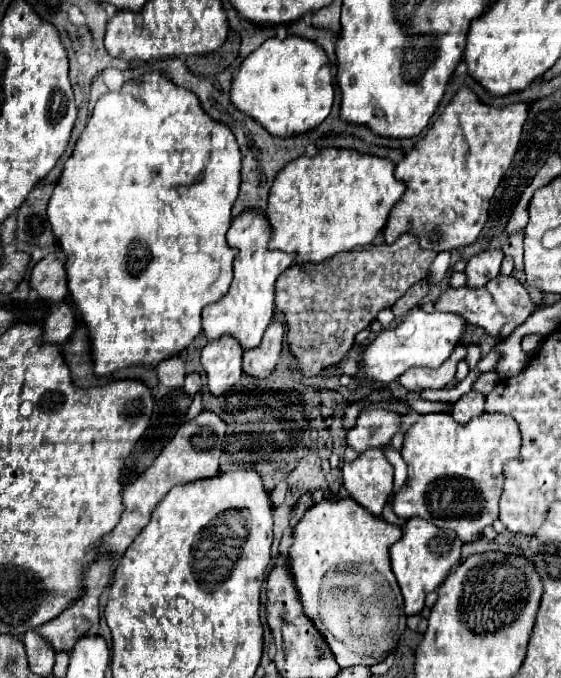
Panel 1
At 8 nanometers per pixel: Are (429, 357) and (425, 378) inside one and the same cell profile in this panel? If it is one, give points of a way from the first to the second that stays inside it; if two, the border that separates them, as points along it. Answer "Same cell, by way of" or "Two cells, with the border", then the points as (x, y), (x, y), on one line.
Two cells, with the border (398, 381), (399, 376), (412, 367), (439, 368), (451, 356), (455, 348), (462, 343)

